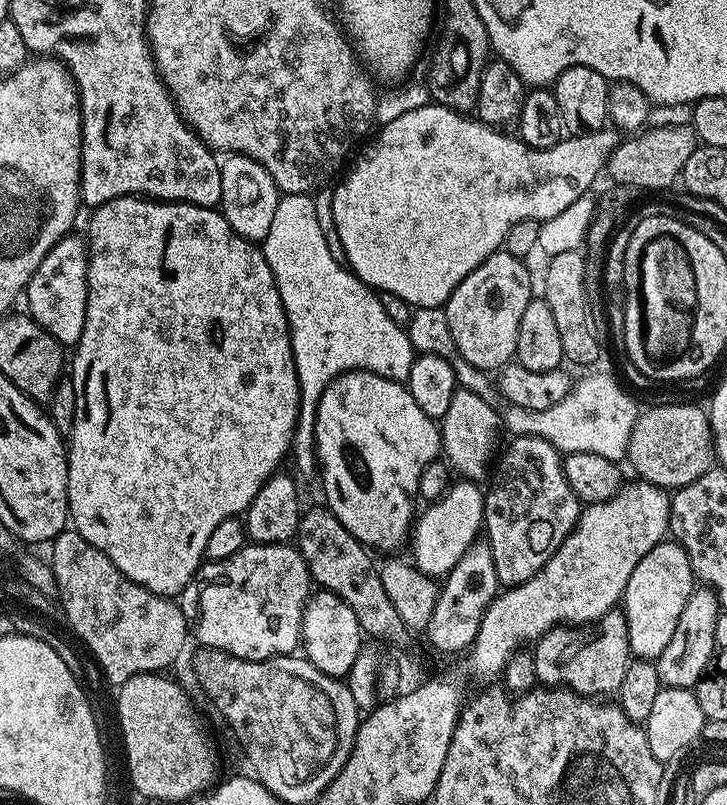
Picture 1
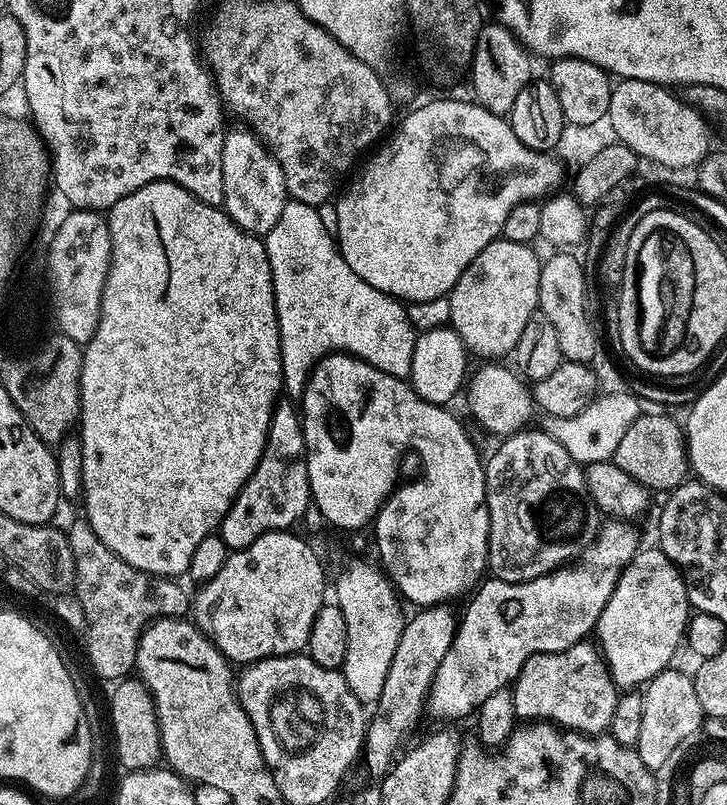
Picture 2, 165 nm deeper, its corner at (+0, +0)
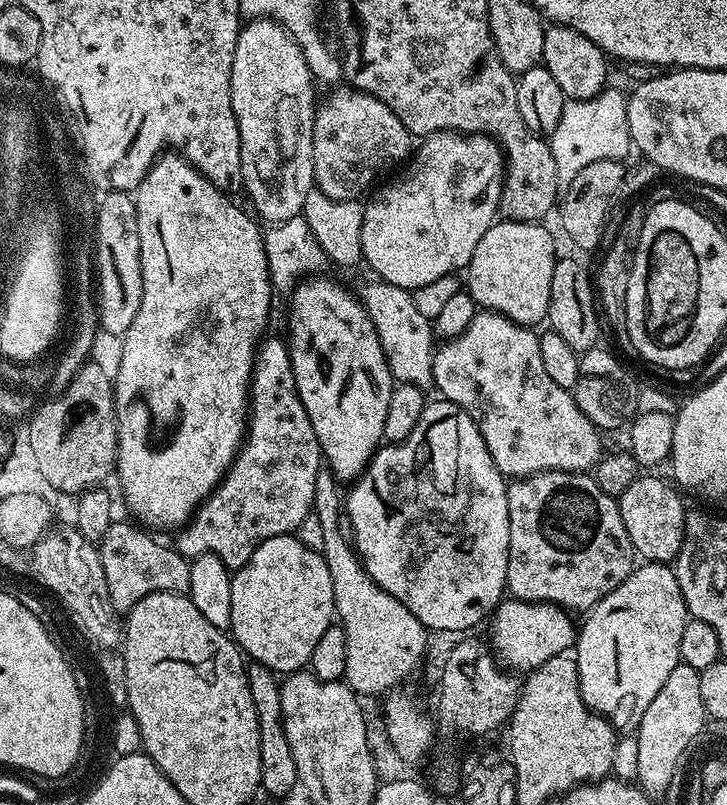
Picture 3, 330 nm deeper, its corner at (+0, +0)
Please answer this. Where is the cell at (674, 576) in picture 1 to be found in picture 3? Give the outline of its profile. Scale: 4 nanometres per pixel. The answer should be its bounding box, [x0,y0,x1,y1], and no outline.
[574,563,690,733]

